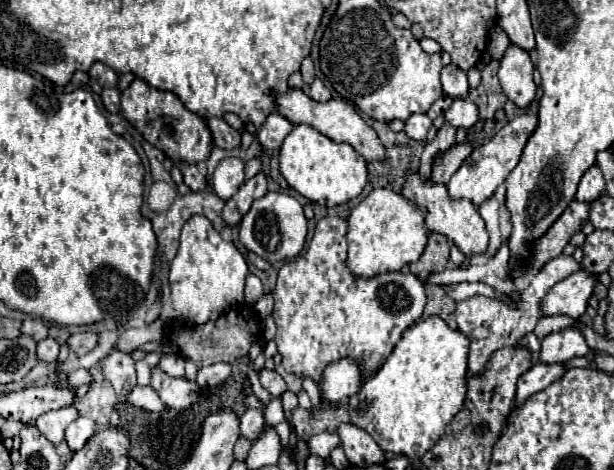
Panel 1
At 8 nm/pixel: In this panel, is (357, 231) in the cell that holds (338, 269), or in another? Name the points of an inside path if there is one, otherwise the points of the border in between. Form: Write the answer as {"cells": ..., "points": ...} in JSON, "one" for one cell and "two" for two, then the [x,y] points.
{"cells":"two","points":[[348,219],[347,263],[354,276],[370,279],[384,272],[408,270]]}

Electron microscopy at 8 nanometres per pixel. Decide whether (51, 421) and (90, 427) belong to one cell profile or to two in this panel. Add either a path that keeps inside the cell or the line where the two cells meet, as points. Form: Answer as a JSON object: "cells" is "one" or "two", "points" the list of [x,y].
{"cells":"two","points":[[65,440],[64,436],[66,428],[72,422],[74,422],[74,420],[81,418],[81,415]]}

